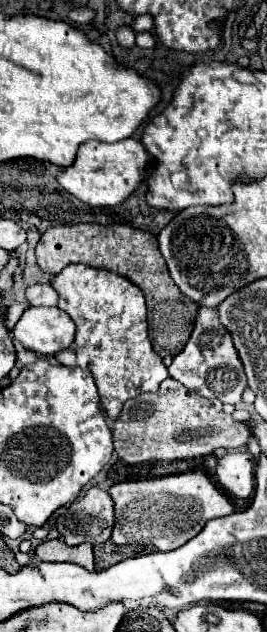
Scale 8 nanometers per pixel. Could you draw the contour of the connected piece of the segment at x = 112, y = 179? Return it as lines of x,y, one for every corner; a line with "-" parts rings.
125,139
119,143
87,141
79,147
73,165
57,175
57,181
65,191
91,207
113,207
125,201
137,185
149,177
149,167
151,157
139,139

